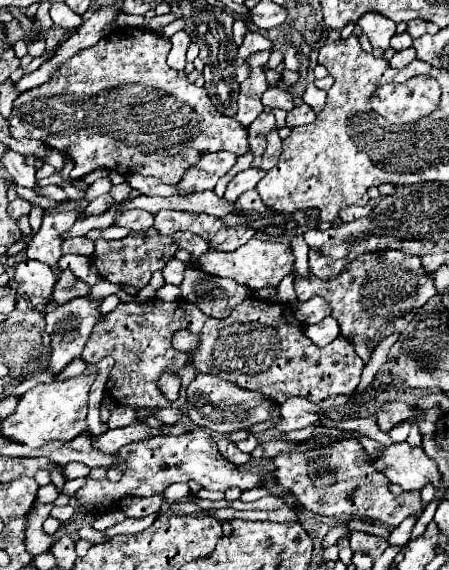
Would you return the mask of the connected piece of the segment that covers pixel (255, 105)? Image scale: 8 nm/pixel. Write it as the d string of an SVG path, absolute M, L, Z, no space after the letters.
M260 51L248 57L248 63L252 65L252 73L250 77L240 85L240 95L238 95L238 111L234 115L234 119L242 125L248 127L256 115L262 113L262 93L268 89L266 83L266 75L262 73L262 65L268 63L268 51Z

